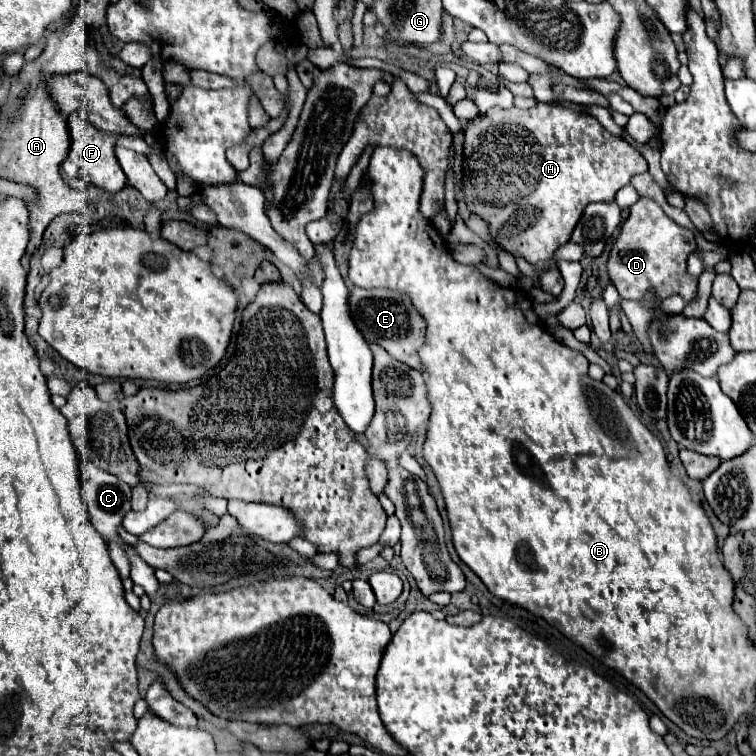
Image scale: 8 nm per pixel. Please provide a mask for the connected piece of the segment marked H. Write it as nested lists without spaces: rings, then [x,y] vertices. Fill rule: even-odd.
[[[538,102],[536,106],[532,108],[490,108],[488,112],[484,114],[478,114],[474,120],[468,122],[468,126],[462,130],[464,132],[464,144],[462,144],[462,190],[464,190],[464,202],[468,206],[468,210],[476,216],[480,216],[486,224],[488,224],[488,234],[490,234],[490,240],[494,240],[502,250],[510,252],[512,256],[522,256],[526,262],[530,264],[536,264],[536,266],[542,266],[544,262],[548,262],[554,252],[566,244],[572,236],[572,230],[576,226],[576,222],[580,220],[584,208],[590,204],[590,202],[610,202],[614,200],[616,192],[626,186],[636,174],[642,174],[648,170],[648,162],[644,160],[644,156],[640,152],[636,152],[634,148],[630,148],[630,144],[626,144],[622,138],[610,134],[594,116],[586,116],[586,114],[580,114],[572,108],[566,108],[566,106],[552,106],[552,104],[546,104],[546,102]]]

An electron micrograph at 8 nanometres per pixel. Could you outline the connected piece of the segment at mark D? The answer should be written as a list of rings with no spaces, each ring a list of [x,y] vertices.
[[[642,196],[634,206],[630,206],[630,214],[610,250],[610,282],[624,300],[642,300],[648,292],[654,292],[658,300],[678,294],[686,304],[690,304],[698,298],[698,278],[692,278],[686,268],[688,254],[694,250],[694,234],[668,218],[652,198]]]

